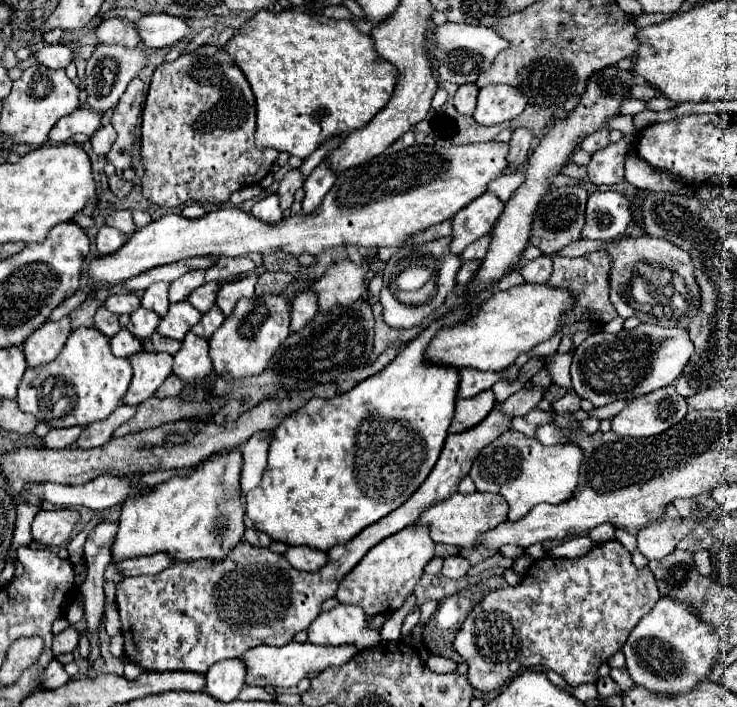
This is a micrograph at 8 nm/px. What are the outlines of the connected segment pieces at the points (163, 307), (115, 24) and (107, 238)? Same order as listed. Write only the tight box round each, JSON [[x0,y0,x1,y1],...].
[[142,282,170,318],[96,18,140,46],[96,226,130,254]]

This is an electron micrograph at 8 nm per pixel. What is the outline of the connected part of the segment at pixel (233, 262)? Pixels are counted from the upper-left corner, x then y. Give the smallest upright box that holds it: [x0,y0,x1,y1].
[206,256,256,282]

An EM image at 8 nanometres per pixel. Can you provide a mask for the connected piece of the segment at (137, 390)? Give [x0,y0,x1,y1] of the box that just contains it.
[122,352,172,406]

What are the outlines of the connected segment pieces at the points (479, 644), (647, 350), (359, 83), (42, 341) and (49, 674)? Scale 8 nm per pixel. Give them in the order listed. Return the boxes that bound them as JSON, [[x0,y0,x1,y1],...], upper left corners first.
[[454,540,660,690],[572,324,694,408],[224,10,398,160],[22,318,72,368],[44,658,70,690]]

